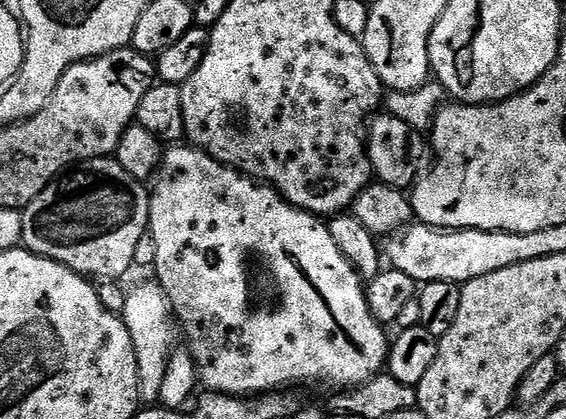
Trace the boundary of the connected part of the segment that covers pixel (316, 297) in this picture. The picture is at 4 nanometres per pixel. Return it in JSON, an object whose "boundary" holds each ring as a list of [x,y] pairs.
{"boundary":[[[195,146],[169,147],[163,153],[155,184],[156,189],[151,189],[148,201],[148,232],[154,242],[156,255],[154,279],[168,299],[168,307],[172,309],[179,331],[180,328],[184,331],[184,340],[188,343],[186,351],[192,356],[199,383],[207,391],[251,398],[257,394],[288,390],[296,386],[292,384],[329,384],[332,390],[347,390],[365,384],[385,371],[390,336],[384,333],[387,332],[385,325],[379,324],[370,314],[368,300],[364,296],[365,281],[361,280],[342,250],[334,246],[334,238],[330,238],[328,225],[321,217],[295,208],[275,188],[218,163],[213,156],[201,152]]]}

